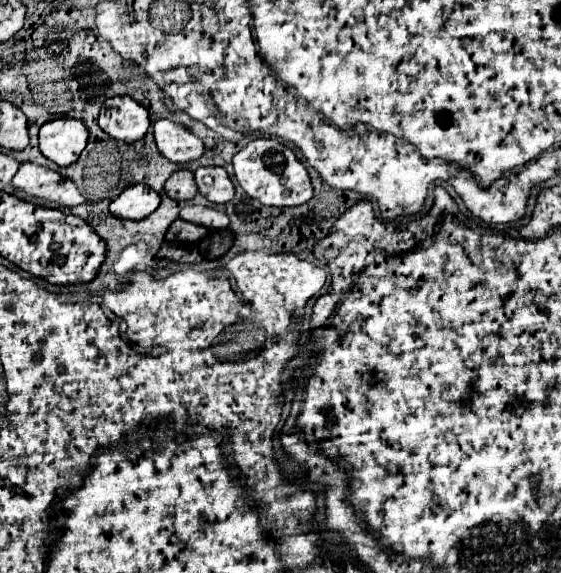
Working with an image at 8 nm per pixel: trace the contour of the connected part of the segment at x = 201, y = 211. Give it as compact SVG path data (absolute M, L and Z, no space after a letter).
M185 206L179 216L187 222L193 222L193 224L199 224L199 226L205 226L209 230L223 230L229 226L229 218L225 212L219 212L219 210L213 210L209 206Z

